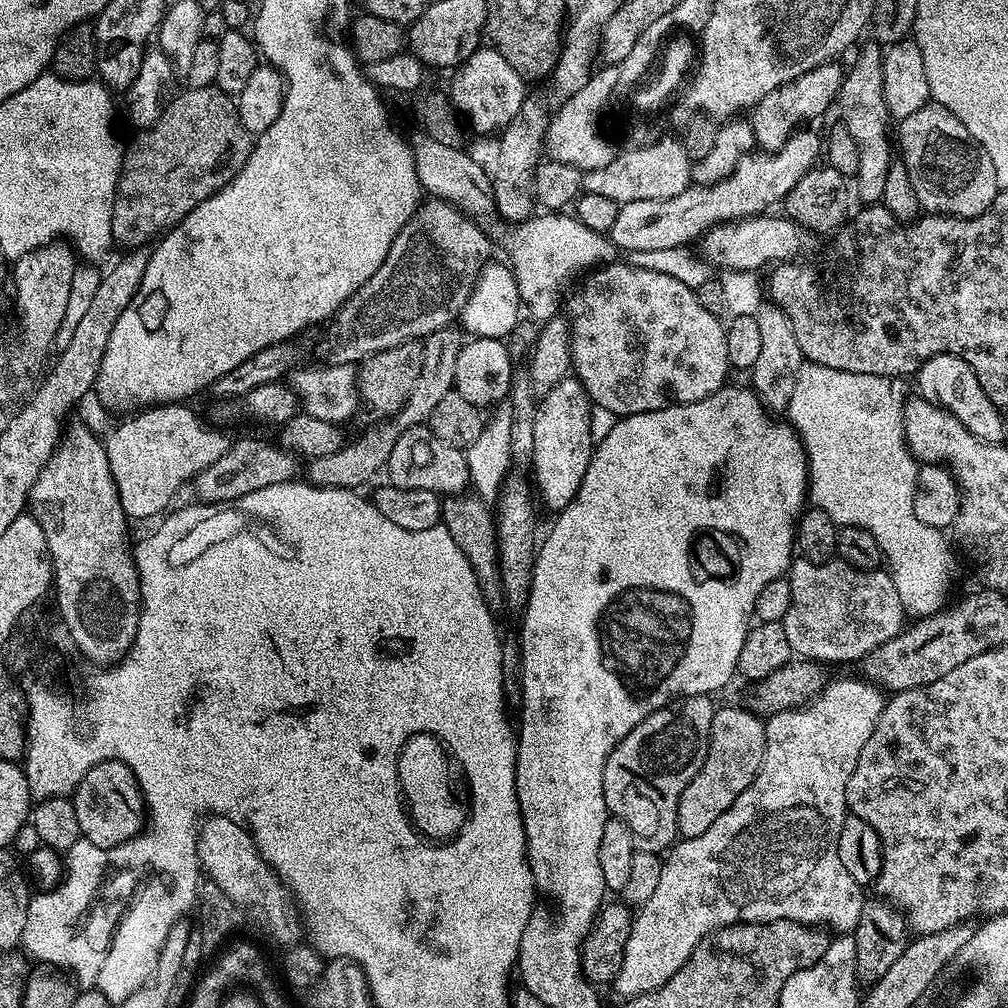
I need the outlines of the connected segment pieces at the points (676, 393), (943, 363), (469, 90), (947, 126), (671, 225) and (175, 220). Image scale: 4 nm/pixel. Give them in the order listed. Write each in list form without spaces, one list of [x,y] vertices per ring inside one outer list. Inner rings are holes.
[[[613,262],[597,267],[579,288],[574,298],[567,301],[569,321],[569,340],[571,342],[572,370],[580,384],[587,390],[589,397],[597,405],[605,407],[616,414],[617,417],[632,416],[634,413],[653,412],[662,408],[671,408],[674,404],[693,404],[702,398],[712,396],[720,388],[725,387],[724,380],[730,372],[727,356],[727,334],[721,317],[710,314],[702,302],[698,302],[695,291],[684,285],[677,278],[668,274],[658,273],[650,269],[635,268],[627,262]]]
[[[947,354],[931,356],[930,359],[919,365],[919,372],[919,395],[923,399],[929,400],[937,408],[943,408],[944,411],[949,412],[970,434],[974,434],[988,444],[999,444],[1005,439],[1003,437],[1005,417],[1000,415],[994,402],[990,402],[986,390],[982,390],[978,378],[974,374],[974,370],[962,357]]]
[[[481,46],[476,52],[470,54],[468,60],[463,61],[455,69],[456,77],[452,80],[452,90],[450,89],[450,99],[455,105],[457,113],[465,121],[472,123],[472,128],[476,132],[499,133],[509,122],[520,112],[520,107],[526,97],[526,82],[498,54],[498,50],[491,46]]]
[[[929,102],[922,106],[922,110],[914,110],[910,118],[899,121],[898,128],[898,152],[910,174],[914,194],[918,194],[918,202],[925,213],[969,217],[982,214],[991,206],[998,191],[994,162],[990,162],[984,147],[974,139],[968,125],[962,123],[959,116],[950,114],[950,110],[938,103]]]
[[[797,129],[778,152],[748,152],[737,162],[727,178],[714,184],[691,184],[682,194],[670,199],[639,199],[621,205],[608,237],[622,252],[662,250],[685,247],[694,238],[722,223],[761,215],[768,206],[781,203],[817,163],[822,140],[816,133]]]
[[[215,86],[210,88],[189,88],[183,89],[181,96],[176,96],[172,100],[172,105],[165,107],[160,113],[157,122],[147,130],[137,131],[136,137],[132,141],[127,141],[126,147],[122,152],[120,162],[120,180],[116,183],[116,193],[112,199],[112,238],[117,245],[121,244],[124,250],[145,247],[155,232],[163,233],[169,226],[175,226],[180,223],[184,217],[190,215],[204,200],[209,200],[218,189],[224,188],[240,172],[240,167],[248,161],[250,151],[250,133],[243,128],[242,118],[239,117],[237,101],[233,97],[225,94],[223,90]]]

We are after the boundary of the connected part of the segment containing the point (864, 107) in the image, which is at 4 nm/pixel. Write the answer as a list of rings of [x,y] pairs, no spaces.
[[[875,42],[863,44],[855,49],[857,52],[852,65],[847,65],[844,81],[840,87],[838,109],[840,108],[839,119],[846,126],[846,130],[850,130],[850,138],[854,138],[854,143],[858,146],[858,174],[854,177],[854,192],[859,199],[860,196],[864,199],[865,205],[869,206],[883,201],[886,170],[890,170],[894,159],[894,140],[893,137],[892,140],[888,137],[890,117],[886,98],[882,94],[884,54],[881,45]]]

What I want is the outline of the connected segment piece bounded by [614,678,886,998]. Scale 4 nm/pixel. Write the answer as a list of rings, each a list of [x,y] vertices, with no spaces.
[[[859,679],[836,680],[833,684],[832,681],[825,683],[823,692],[811,704],[806,704],[803,708],[792,708],[788,712],[775,712],[774,715],[767,717],[764,725],[766,750],[762,758],[762,766],[758,770],[754,782],[750,782],[750,786],[746,790],[742,790],[742,794],[738,794],[734,806],[730,806],[730,810],[726,810],[726,814],[722,814],[722,818],[718,818],[718,822],[714,822],[714,826],[710,826],[710,830],[706,830],[706,834],[698,834],[698,838],[689,840],[681,839],[671,845],[670,851],[667,853],[669,856],[663,857],[658,886],[654,886],[654,894],[650,894],[650,898],[635,913],[629,941],[625,944],[624,961],[621,964],[620,972],[614,979],[614,987],[616,986],[616,992],[620,998],[639,996],[642,992],[649,992],[662,986],[684,965],[686,958],[690,958],[694,946],[698,946],[698,942],[702,942],[702,938],[706,934],[729,924],[738,924],[741,921],[757,923],[793,920],[798,924],[823,926],[836,934],[855,933],[860,911],[864,909],[866,893],[864,893],[865,889],[862,885],[854,882],[854,878],[850,878],[846,866],[842,866],[842,858],[838,855],[838,834],[842,834],[842,822],[845,816],[849,815],[846,786],[850,782],[850,774],[854,774],[854,766],[858,766],[858,754],[862,750],[862,746],[866,746],[870,734],[874,734],[874,726],[886,703],[885,693],[877,685],[867,679]]]

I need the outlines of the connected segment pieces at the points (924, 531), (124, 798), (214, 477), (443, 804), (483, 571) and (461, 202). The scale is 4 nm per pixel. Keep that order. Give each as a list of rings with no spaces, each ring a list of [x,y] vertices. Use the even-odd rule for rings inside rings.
[[[811,362],[805,363],[796,374],[796,385],[794,394],[790,398],[786,409],[787,419],[793,428],[796,429],[803,445],[804,451],[808,454],[808,470],[810,473],[810,496],[815,507],[821,508],[838,526],[850,528],[861,528],[870,530],[878,542],[881,553],[886,557],[887,567],[894,586],[898,590],[898,598],[902,598],[902,606],[909,617],[919,618],[922,616],[932,616],[935,612],[941,611],[945,607],[944,591],[948,588],[948,544],[944,541],[945,533],[939,528],[931,528],[922,522],[914,514],[914,490],[916,489],[916,473],[918,471],[918,461],[908,451],[908,445],[904,439],[904,413],[902,411],[902,399],[900,392],[895,388],[895,383],[889,382],[882,376],[867,376],[866,374],[854,374],[853,372],[839,372],[833,368],[827,368],[821,364]]]
[[[103,760],[101,764],[95,764],[76,785],[74,803],[81,837],[99,848],[113,848],[135,841],[146,824],[146,805],[140,784],[120,760]]]
[[[244,436],[241,440],[233,439],[228,445],[226,454],[216,462],[210,462],[204,470],[193,476],[190,481],[193,501],[209,506],[230,504],[241,500],[254,490],[266,490],[266,486],[278,486],[295,481],[297,453],[281,446],[271,444],[268,440],[259,440],[256,436]]]
[[[428,733],[412,735],[409,743],[414,753],[411,752],[411,748],[406,748],[400,753],[397,764],[401,795],[409,813],[409,819],[413,827],[427,839],[436,842],[451,839],[463,828],[466,808],[465,805],[460,804],[452,790],[448,776],[450,762],[446,750],[435,736]]]
[[[457,494],[449,496],[442,504],[442,526],[454,538],[458,550],[466,554],[470,566],[480,583],[484,601],[488,609],[496,614],[505,607],[503,584],[500,581],[500,569],[497,559],[496,526],[489,501],[481,500],[479,495]]]
[[[417,130],[412,136],[409,135],[408,141],[412,147],[415,173],[423,191],[435,199],[442,199],[455,205],[476,220],[482,219],[482,216],[492,211],[494,202],[491,177],[478,160],[475,161],[464,152],[465,149],[441,144],[423,130]]]

